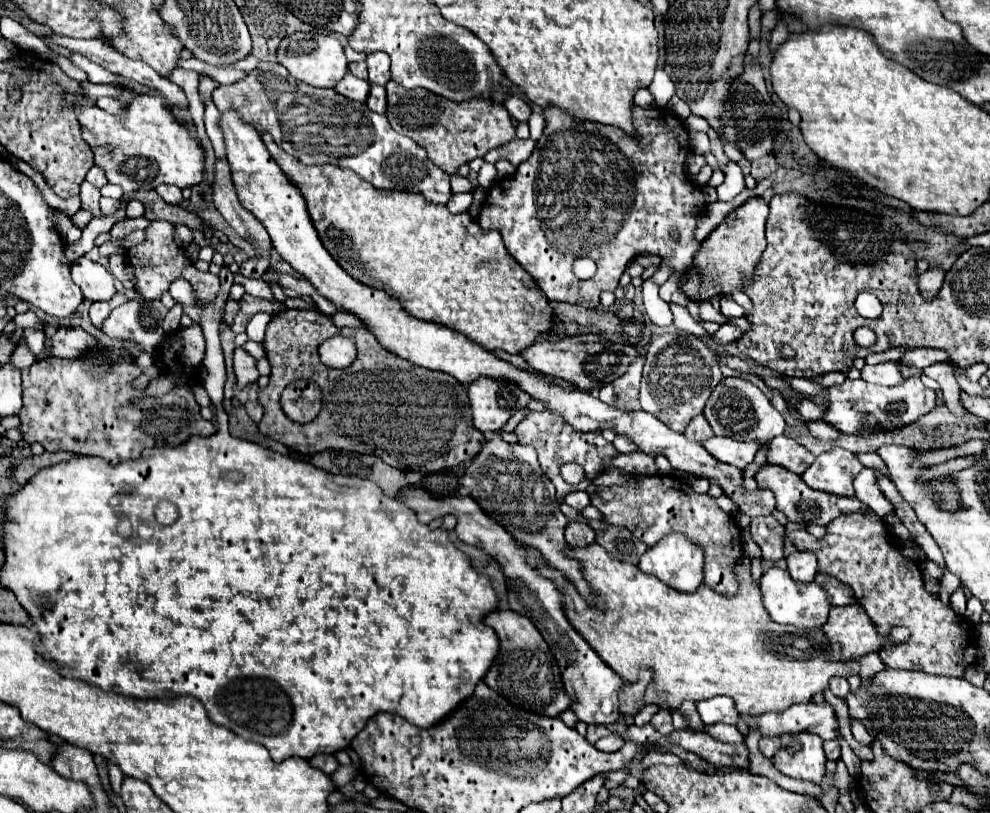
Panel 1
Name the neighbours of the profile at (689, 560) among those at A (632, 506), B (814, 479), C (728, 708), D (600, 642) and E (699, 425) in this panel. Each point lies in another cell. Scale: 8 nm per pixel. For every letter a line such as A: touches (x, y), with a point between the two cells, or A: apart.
A: touches (692, 541)
B: apart
C: apart
D: touches (666, 583)
E: apart

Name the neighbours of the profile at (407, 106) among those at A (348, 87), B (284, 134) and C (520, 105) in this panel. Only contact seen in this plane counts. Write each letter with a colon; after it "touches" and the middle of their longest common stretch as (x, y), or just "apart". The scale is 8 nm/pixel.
A: apart
B: touches (416, 143)
C: touches (506, 108)

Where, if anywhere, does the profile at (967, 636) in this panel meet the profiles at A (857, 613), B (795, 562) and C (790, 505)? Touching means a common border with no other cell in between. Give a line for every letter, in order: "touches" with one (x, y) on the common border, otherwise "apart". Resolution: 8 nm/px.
A: touches (873, 624)
B: touches (814, 555)
C: touches (845, 513)

